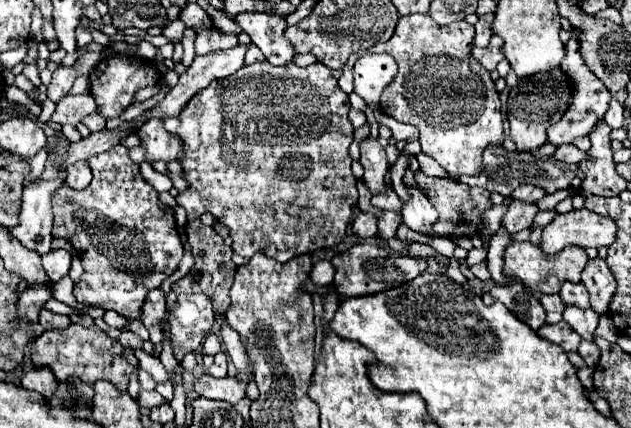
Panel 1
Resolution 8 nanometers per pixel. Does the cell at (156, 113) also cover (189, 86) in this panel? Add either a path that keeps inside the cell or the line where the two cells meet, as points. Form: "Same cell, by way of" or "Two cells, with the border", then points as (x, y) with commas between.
Same cell, by way of (175, 103)

